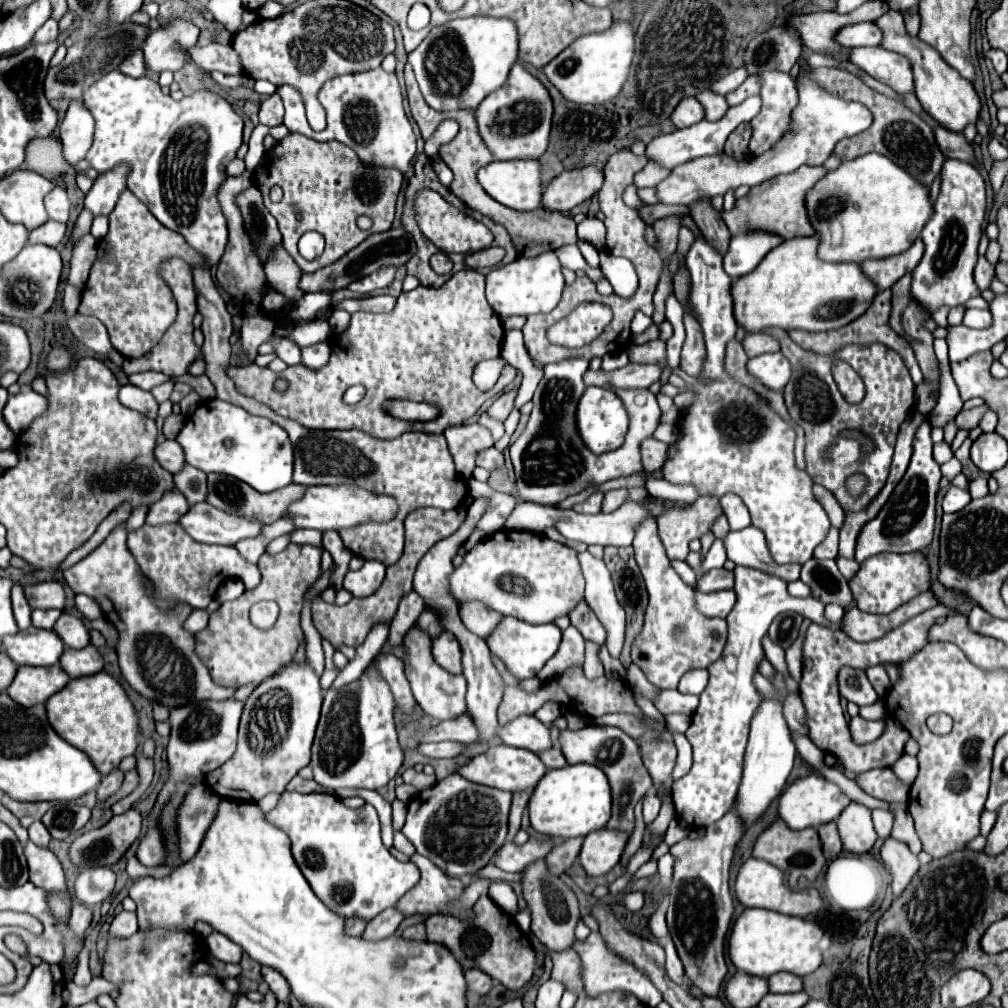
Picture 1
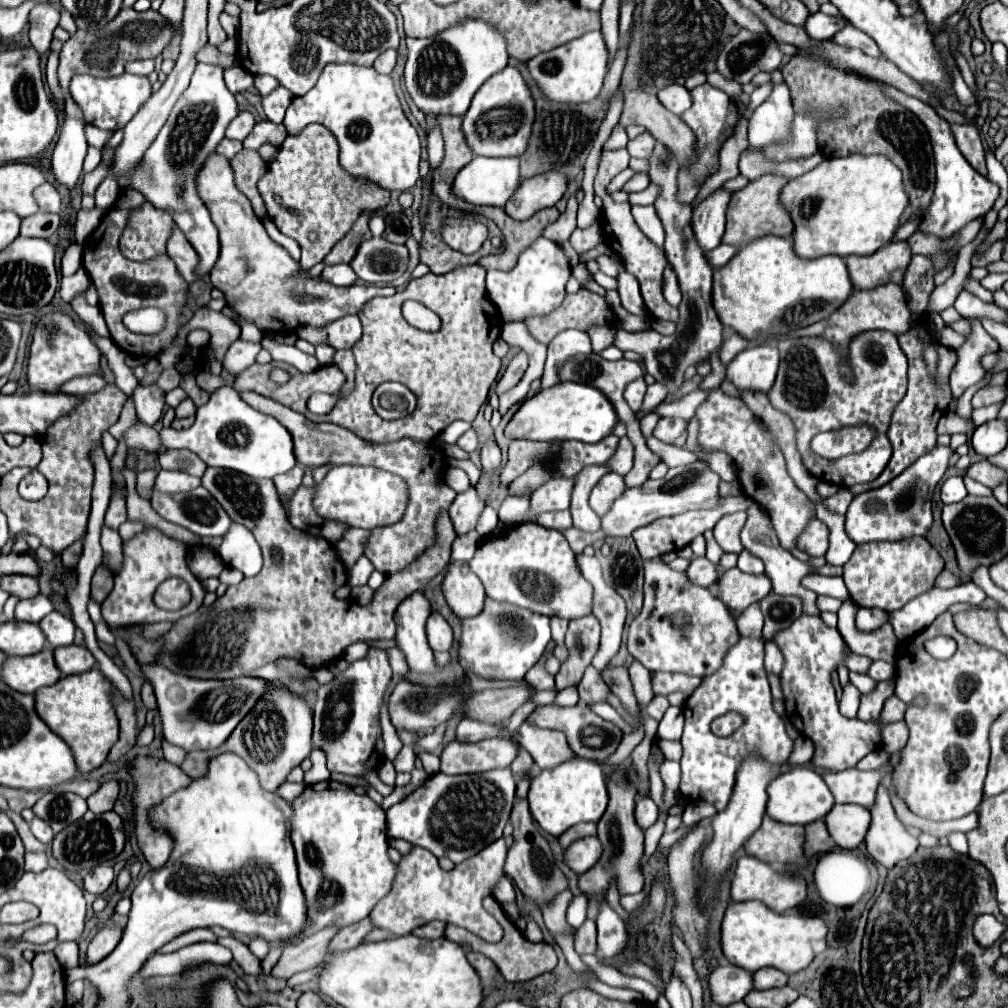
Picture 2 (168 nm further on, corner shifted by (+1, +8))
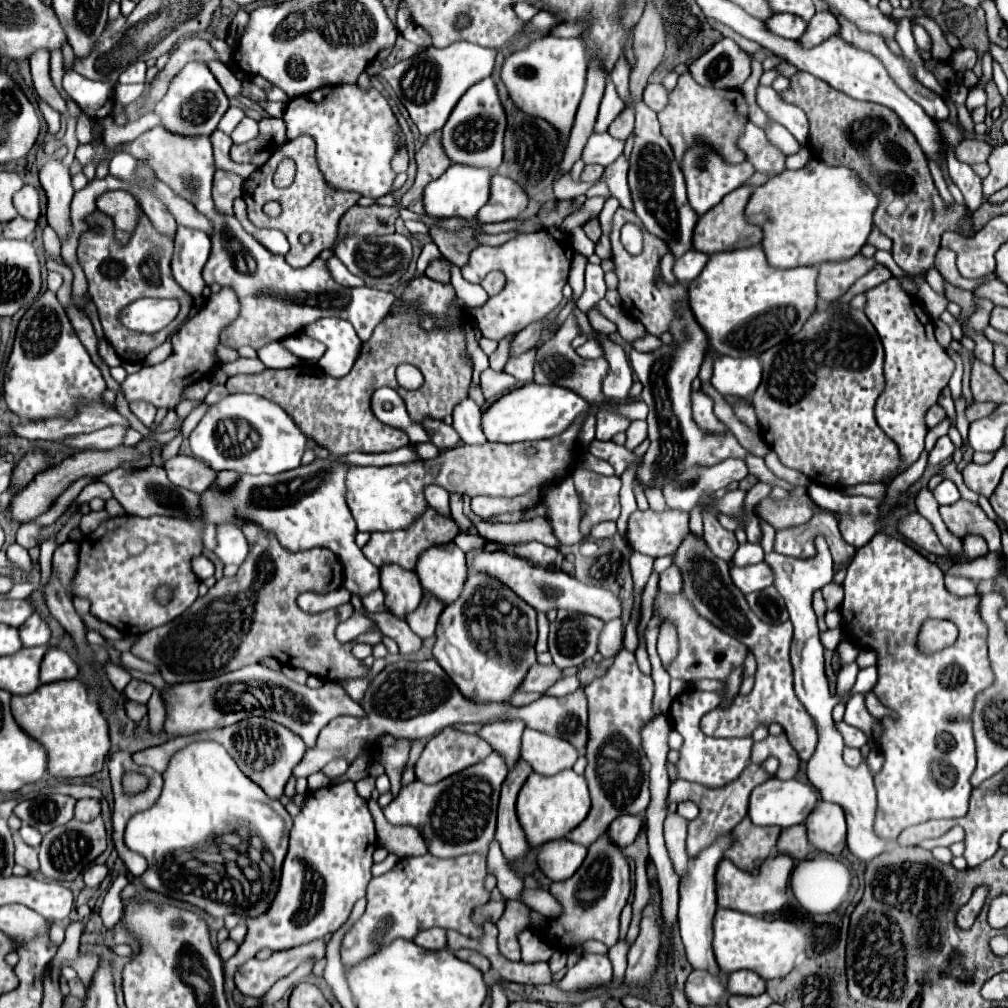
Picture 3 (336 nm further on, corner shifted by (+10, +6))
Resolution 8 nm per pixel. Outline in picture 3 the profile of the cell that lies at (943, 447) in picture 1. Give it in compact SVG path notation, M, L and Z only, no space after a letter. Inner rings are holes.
M976 402L976 404L972 404L968 410L966 410L966 418L970 420L970 422L974 422L974 420L978 420L978 418L982 418L982 416L988 416L988 414L992 414L994 410L998 408L998 404L992 404L992 402Z

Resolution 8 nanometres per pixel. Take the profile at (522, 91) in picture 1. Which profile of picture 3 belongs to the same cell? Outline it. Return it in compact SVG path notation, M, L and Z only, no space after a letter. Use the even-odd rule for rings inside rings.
M484 78L484 82L472 86L472 90L468 90L468 94L464 94L464 98L460 98L460 102L452 110L448 122L444 124L444 128L442 128L444 152L448 154L448 158L454 164L496 170L502 162L504 126L506 126L506 114L498 100L494 80Z

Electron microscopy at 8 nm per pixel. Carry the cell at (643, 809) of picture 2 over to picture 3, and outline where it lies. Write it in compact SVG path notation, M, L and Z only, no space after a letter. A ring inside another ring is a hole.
M620 816L620 818L616 818L612 824L610 824L610 828L608 828L608 838L616 844L616 846L620 846L620 848L626 848L628 844L632 844L634 842L634 838L638 836L638 830L640 830L640 826L642 826L642 822L638 820L638 816Z

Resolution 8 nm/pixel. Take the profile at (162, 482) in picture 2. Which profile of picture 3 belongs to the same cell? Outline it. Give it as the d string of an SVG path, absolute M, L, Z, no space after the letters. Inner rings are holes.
M184 454L170 458L164 464L164 468L166 468L168 478L172 482L176 482L176 486L188 488L198 494L208 490L208 486L212 486L218 478L218 472L212 470L210 466L206 466L202 460L198 460L194 456L184 456Z

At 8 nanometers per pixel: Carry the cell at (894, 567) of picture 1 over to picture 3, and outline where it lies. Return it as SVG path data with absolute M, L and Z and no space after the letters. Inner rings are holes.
M876 534L876 538L872 538L868 544L864 544L862 548L856 550L856 556L854 560L850 562L848 566L848 574L844 578L844 602L840 606L840 616L842 616L842 622L840 622L840 628L846 636L848 642L852 642L856 648L860 646L862 650L874 650L876 652L876 668L878 668L878 682L876 686L872 688L872 692L876 694L876 698L886 706L886 708L892 708L900 714L900 720L892 720L888 716L884 716L880 720L882 724L882 738L880 738L880 748L882 748L882 754L884 754L884 764L882 764L882 770L874 776L874 786L876 786L876 792L878 792L878 808L876 808L876 820L874 820L874 832L884 838L884 840L896 840L898 834L912 826L912 824L922 824L926 820L932 820L932 818L960 818L968 812L968 798L970 798L970 792L972 792L972 786L970 786L970 776L976 768L976 750L974 750L974 738L972 738L972 702L976 698L976 694L984 688L988 688L992 684L992 670L990 670L990 662L988 662L988 652L986 652L986 634L988 634L988 628L984 624L984 620L980 618L980 594L974 594L974 596L966 596L966 598L960 598L960 596L954 596L946 590L944 586L944 574L942 570L928 562L922 554L918 554L914 548L906 546L902 540L898 538L890 538L886 534ZM928 618L946 618L950 622L954 622L958 626L958 640L944 648L942 652L938 654L932 654L932 656L926 656L926 654L920 654L918 648L916 648L916 634L922 626L924 620Z

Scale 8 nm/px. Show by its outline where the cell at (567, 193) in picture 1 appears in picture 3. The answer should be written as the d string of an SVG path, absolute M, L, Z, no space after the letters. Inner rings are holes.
M494 174L490 178L490 200L480 208L476 218L480 222L512 220L524 210L526 204L528 204L528 198L524 190L516 186L516 182L500 174Z

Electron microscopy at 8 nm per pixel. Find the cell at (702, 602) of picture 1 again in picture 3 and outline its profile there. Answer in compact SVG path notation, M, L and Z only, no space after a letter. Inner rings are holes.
M760 562L760 564L754 564L754 566L746 566L746 568L732 566L730 574L732 574L734 584L744 594L750 594L750 592L756 592L756 590L764 590L764 588L772 586L772 582L774 582L774 572L772 572L772 568L766 562Z

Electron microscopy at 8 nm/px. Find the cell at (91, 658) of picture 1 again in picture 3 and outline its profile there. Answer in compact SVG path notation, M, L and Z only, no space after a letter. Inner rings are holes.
M50 648L40 666L40 682L50 684L58 680L72 680L78 676L78 668L64 650Z

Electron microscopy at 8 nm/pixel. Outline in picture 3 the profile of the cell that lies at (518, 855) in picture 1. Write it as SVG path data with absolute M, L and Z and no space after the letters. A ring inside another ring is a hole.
M424 854L416 858L398 860L390 872L370 880L368 892L366 892L366 900L368 900L366 912L360 916L360 920L352 924L352 928L344 934L340 942L340 956L342 956L344 968L360 964L362 960L376 954L380 948L388 946L396 938L414 940L414 936L420 930L428 930L434 926L444 928L444 930L452 928L464 936L478 938L482 930L472 922L470 916L476 906L486 904L490 898L490 892L484 890L484 878L486 878L486 856L480 856L480 854L466 854L458 858L436 858L432 854Z

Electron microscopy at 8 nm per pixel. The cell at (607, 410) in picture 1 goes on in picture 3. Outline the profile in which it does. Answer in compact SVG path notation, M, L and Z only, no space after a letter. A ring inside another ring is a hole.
M528 382L520 388L514 388L494 400L484 412L482 412L482 432L488 438L488 442L524 442L524 440L542 440L542 438L552 438L556 434L562 434L578 414L588 414L590 406L584 398L574 394L568 388L560 386L546 386L546 384L536 384Z

